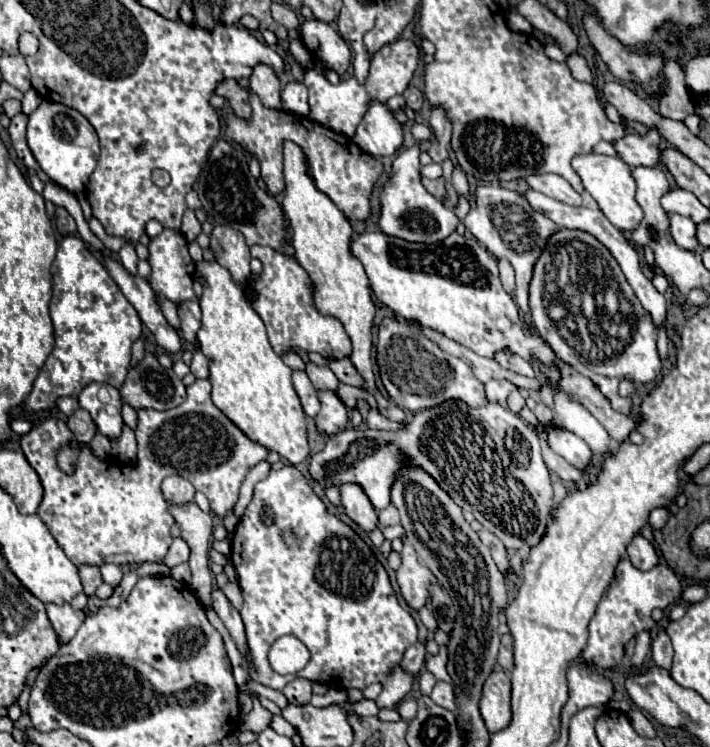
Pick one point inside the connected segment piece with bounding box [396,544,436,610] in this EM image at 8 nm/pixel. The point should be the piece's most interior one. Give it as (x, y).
(413, 578)

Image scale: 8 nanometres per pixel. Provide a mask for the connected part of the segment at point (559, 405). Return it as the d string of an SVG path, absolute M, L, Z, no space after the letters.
M554 392L554 404L556 420L562 424L562 428L580 436L594 454L608 454L614 448L604 426L582 404L572 402L562 392Z

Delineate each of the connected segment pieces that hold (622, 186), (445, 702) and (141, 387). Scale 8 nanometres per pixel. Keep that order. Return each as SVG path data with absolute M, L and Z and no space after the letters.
M580 154L572 158L572 168L576 170L576 174L580 176L584 188L588 190L588 194L598 202L600 210L604 212L604 216L622 232L634 230L640 220L642 220L642 212L640 206L634 200L634 192L636 192L636 184L630 176L630 166L624 164L620 158L616 156L604 156L604 154Z
M436 682L430 698L432 698L438 706L442 706L442 708L446 708L446 710L456 710L454 690L452 690L452 684L448 684L448 682Z
M146 352L138 366L128 370L120 396L132 408L170 410L184 402L186 388L172 368L160 366L158 358Z

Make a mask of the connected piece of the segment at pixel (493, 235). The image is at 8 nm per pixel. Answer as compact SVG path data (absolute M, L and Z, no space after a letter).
M478 186L474 192L474 206L464 218L466 228L492 252L496 258L506 258L516 272L516 302L524 314L524 322L532 324L530 308L528 308L528 280L532 278L532 264L536 256L540 256L540 248L544 248L544 240L552 232L556 232L556 224L548 220L544 214L536 212L528 206L524 198L516 190L508 190L502 186Z

